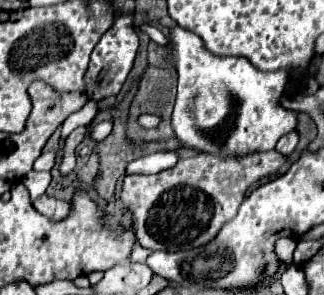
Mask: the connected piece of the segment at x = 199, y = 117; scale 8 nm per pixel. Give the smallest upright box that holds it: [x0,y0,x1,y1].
[171,28,298,158]

